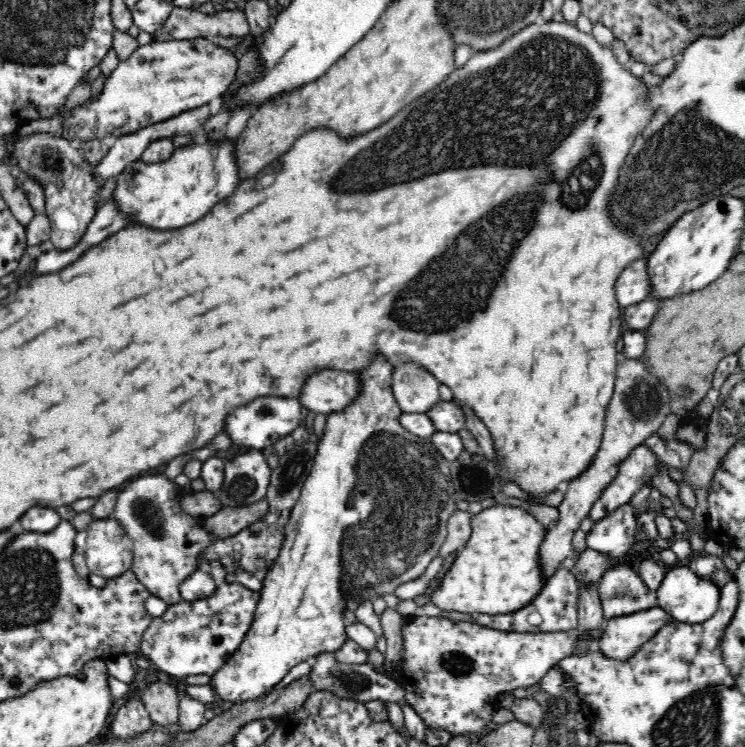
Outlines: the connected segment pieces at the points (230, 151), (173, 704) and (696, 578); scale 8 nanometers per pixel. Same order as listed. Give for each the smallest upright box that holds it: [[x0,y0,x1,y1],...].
[[112,140,238,230],[141,682,180,726],[658,566,720,624]]

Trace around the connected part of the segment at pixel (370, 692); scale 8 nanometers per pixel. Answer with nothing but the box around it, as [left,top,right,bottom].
[310,653,405,703]

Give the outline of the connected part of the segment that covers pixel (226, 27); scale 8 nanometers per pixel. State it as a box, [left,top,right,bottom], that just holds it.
[150,8,249,41]

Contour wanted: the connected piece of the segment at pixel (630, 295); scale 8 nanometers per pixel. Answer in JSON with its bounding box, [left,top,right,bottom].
[616,258,650,310]

